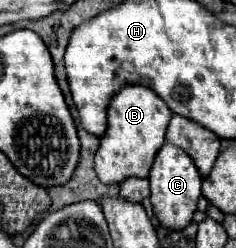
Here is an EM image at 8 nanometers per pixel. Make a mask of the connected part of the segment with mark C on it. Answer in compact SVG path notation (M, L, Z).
M166 142L154 158L148 180L150 180L150 192L152 192L150 194L152 208L160 224L174 230L182 230L184 226L188 226L192 220L192 214L196 212L196 202L200 198L200 184L202 184L200 172L196 170L196 164L188 158L188 154L184 154L184 150L180 150L178 146L172 146L170 142Z

